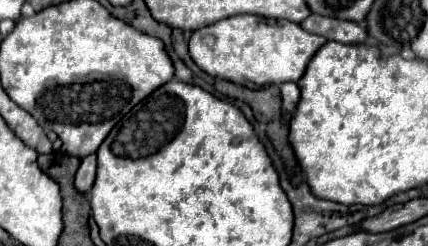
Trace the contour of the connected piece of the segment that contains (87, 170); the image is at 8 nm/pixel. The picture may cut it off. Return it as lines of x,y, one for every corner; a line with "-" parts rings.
95,154
81,160
81,166
79,166
77,176
75,176
75,188
79,192
89,192
91,190
91,186
95,182
95,170
97,170
97,156

